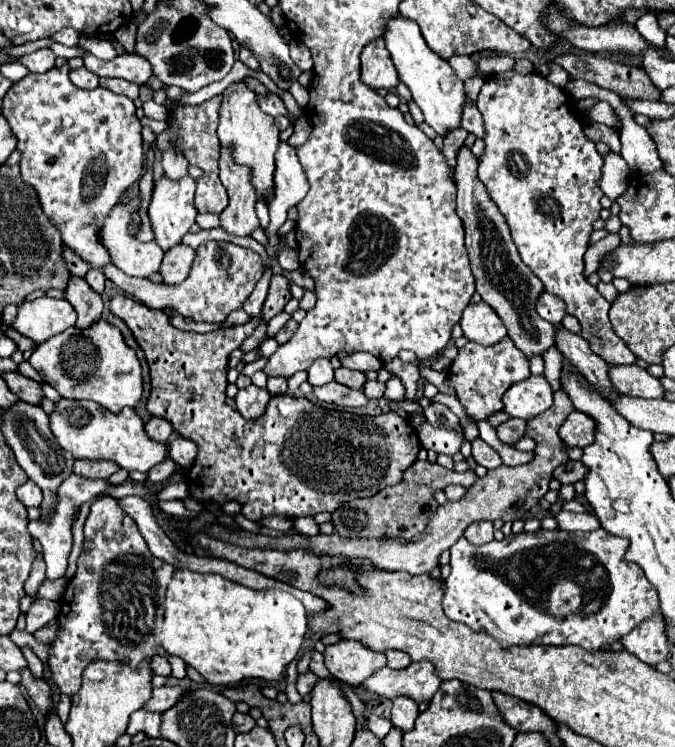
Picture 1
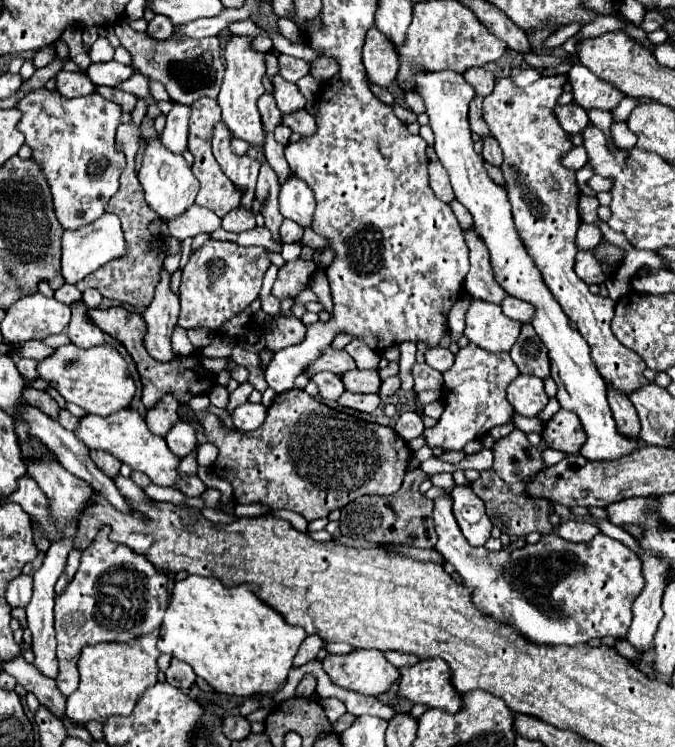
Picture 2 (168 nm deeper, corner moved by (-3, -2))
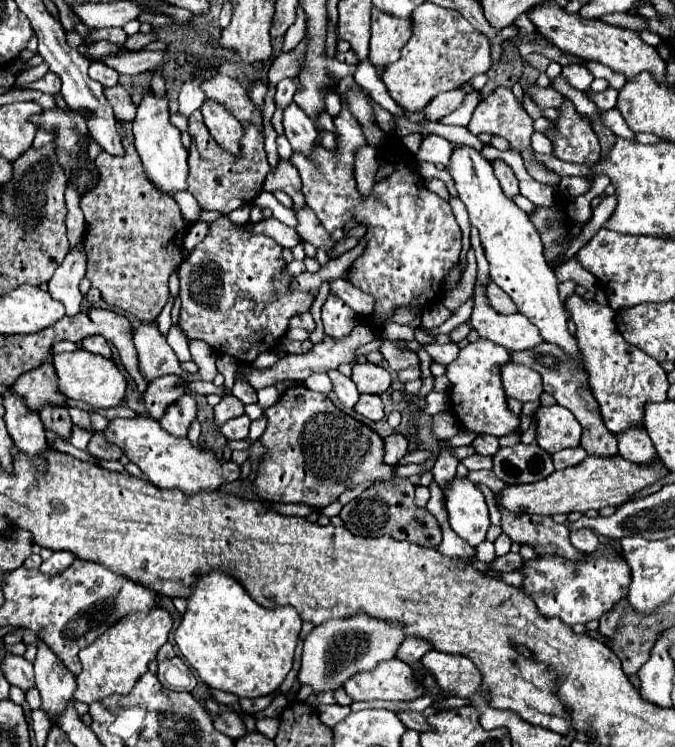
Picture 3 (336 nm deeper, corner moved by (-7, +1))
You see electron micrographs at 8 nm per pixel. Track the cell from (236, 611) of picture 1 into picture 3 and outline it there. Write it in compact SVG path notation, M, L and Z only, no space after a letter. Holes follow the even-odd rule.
M209 574L195 584L191 594L189 610L175 630L175 644L183 658L197 670L199 678L213 690L231 692L239 698L259 698L275 692L293 666L293 652L297 636L301 632L301 616L293 606L263 608L227 574Z

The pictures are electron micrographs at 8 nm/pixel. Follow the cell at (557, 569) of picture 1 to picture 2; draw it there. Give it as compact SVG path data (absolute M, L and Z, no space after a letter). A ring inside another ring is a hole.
M435 499L433 519L439 535L435 549L445 557L447 563L457 569L463 585L471 589L473 605L485 615L503 625L511 625L525 639L537 645L579 645L589 643L593 637L623 639L627 635L633 621L631 607L645 587L645 577L639 557L621 541L599 533L587 543L571 543L557 533L547 533L535 545L525 545L519 549L503 547L499 551L489 551L485 547L469 545L455 521L451 505L453 503L449 499Z

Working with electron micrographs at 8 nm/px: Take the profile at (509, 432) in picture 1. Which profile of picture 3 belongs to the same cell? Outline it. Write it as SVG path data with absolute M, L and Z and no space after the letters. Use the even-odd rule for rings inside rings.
M535 442L513 448L499 448L493 456L493 472L505 484L529 484L547 478L553 472L551 454L541 450Z

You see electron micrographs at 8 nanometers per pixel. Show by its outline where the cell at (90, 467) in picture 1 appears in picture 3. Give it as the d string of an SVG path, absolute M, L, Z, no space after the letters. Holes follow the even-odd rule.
M95 432L89 440L89 454L95 458L103 458L103 460L119 460L123 456L123 452L119 450L119 446L111 444L105 440L105 436L101 432Z

